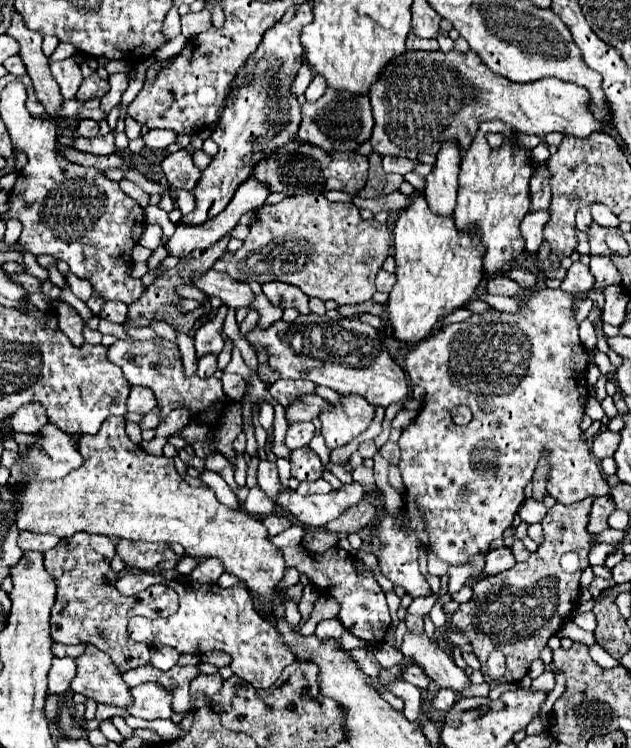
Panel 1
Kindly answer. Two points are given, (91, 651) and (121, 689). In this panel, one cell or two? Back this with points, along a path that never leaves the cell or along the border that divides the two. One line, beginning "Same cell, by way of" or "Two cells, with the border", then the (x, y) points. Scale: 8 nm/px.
Same cell, by way of (104, 670)

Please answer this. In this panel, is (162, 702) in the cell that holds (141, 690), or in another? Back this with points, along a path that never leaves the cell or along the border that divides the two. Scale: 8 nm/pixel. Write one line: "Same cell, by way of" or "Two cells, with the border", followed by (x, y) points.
Same cell, by way of (152, 699)

